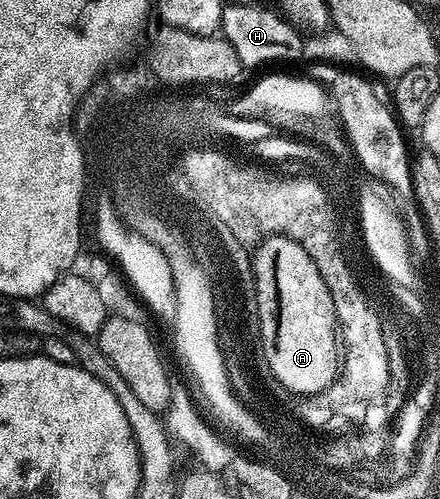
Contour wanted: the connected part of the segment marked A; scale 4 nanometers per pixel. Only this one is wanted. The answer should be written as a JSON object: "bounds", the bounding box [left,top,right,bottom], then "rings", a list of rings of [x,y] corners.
{"bounds":[253,236,340,396],"rings":[[[266,236],[253,249],[255,298],[264,355],[272,374],[287,393],[314,396],[340,376],[340,336],[336,331],[332,294],[297,240]]]}

